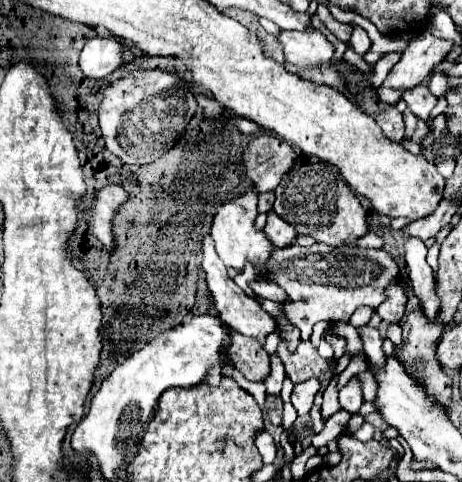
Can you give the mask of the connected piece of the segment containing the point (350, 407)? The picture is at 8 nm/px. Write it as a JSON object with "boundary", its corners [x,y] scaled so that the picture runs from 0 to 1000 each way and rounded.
{"boundary":[[[760,784],[755,797],[742,809],[734,809],[734,838],[755,859],[768,859],[777,851],[777,842],[786,838],[786,822],[781,822],[781,805],[777,805],[773,784]]]}

